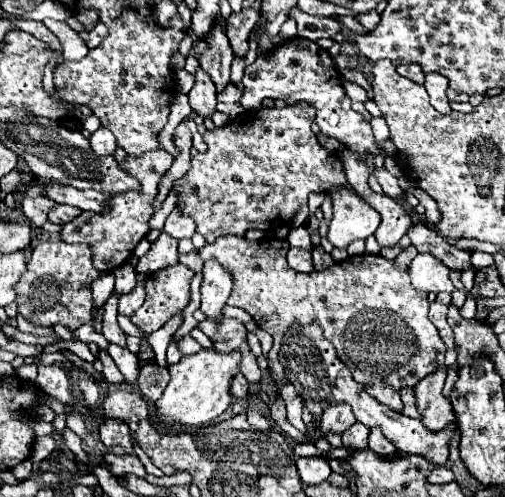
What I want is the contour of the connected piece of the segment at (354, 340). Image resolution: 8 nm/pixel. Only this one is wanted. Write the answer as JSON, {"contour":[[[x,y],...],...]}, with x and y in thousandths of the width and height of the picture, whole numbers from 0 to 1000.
{"contour":[[[463,473],[436,477],[424,489],[412,489],[396,501],[396,517],[404,525],[428,521],[440,537],[448,537],[459,549],[463,586],[451,598],[451,614],[483,622],[487,630],[499,634],[511,658],[539,670],[543,698],[531,710],[531,722],[535,722],[535,751],[547,775],[566,771],[562,742],[550,730],[550,710],[554,710],[558,674],[566,670],[570,658],[582,654],[582,646],[594,654],[618,646],[634,650],[634,658],[642,662],[642,678],[657,686],[657,694],[669,706],[669,718],[693,742],[697,759],[717,775],[768,767],[780,783],[820,779],[832,763],[840,763],[844,755],[867,742],[863,726],[879,726],[883,694],[875,690],[867,666],[848,642],[848,594],[816,577],[804,541],[784,537],[780,525],[768,525],[756,513],[705,513],[705,517],[689,517],[677,529],[661,529],[642,545],[590,549],[574,541],[574,533],[566,529],[566,505],[570,505],[566,481],[523,477],[515,485],[491,485],[487,477],[463,477]]]}

